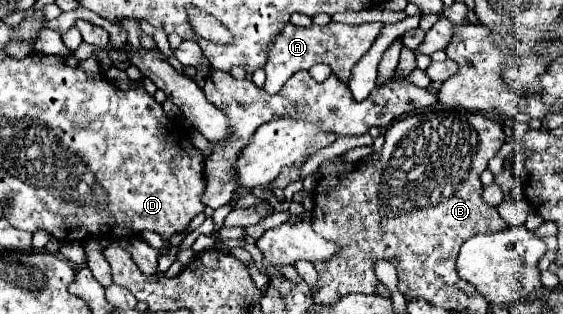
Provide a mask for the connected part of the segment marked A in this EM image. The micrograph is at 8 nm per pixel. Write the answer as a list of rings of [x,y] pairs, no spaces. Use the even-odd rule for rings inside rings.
[[[288,23],[282,33],[276,37],[274,45],[270,47],[268,61],[264,65],[266,71],[266,85],[264,89],[274,95],[282,89],[282,85],[302,69],[310,69],[316,63],[326,63],[332,67],[334,75],[348,83],[352,67],[366,55],[366,51],[374,45],[376,37],[382,31],[382,23],[362,23],[362,25],[338,25],[338,23],[328,23],[324,27],[320,25],[310,25],[310,27],[296,27]]]

